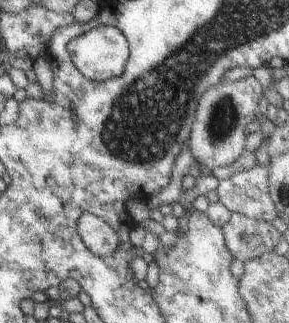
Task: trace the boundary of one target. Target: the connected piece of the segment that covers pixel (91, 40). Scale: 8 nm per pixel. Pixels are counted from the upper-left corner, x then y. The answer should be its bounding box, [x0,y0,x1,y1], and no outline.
[64,24,128,81]

